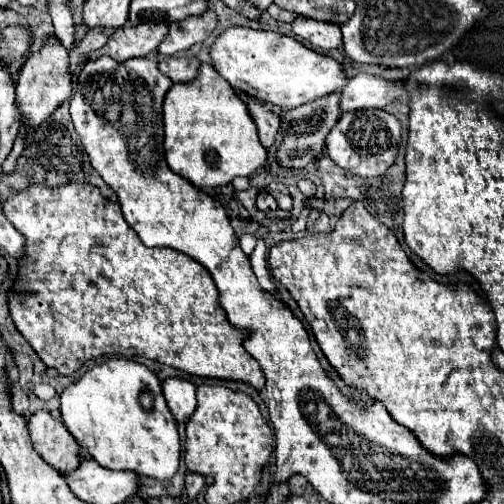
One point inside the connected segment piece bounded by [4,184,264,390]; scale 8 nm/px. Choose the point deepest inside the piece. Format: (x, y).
(86, 287)

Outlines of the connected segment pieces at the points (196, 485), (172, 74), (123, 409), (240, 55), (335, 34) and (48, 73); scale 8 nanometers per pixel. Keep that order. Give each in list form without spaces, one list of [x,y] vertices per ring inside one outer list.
[[[198,472],[186,474],[186,492],[188,492],[190,498],[204,492],[204,488],[206,488],[206,478],[202,474],[198,474]]]
[[[164,58],[158,62],[160,70],[172,80],[172,82],[190,82],[198,76],[198,68],[200,68],[200,60],[198,58]]]
[[[112,358],[90,368],[60,394],[62,422],[76,442],[102,466],[134,470],[168,480],[178,470],[180,438],[172,412],[166,412],[162,382],[144,364]]]
[[[236,26],[228,28],[212,44],[210,58],[214,70],[226,78],[234,90],[246,92],[250,98],[258,98],[282,110],[290,110],[324,94],[342,90],[348,82],[342,64],[334,58],[318,54],[300,44],[296,38],[276,32]]]
[[[296,18],[292,24],[292,32],[300,36],[302,40],[310,42],[316,48],[329,51],[342,46],[342,33],[340,26],[328,24],[328,22],[318,22],[312,18]]]
[[[50,34],[44,40],[44,46],[26,58],[26,62],[20,68],[20,76],[16,82],[16,102],[22,112],[22,118],[28,118],[30,122],[30,132],[26,136],[26,142],[30,142],[32,132],[38,128],[42,120],[46,120],[64,100],[70,98],[72,94],[72,74],[68,68],[68,52],[62,46],[62,42]]]

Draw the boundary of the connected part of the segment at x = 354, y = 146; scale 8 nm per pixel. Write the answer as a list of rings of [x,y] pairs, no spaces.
[[[356,110],[340,116],[336,126],[326,136],[326,154],[346,172],[356,176],[380,176],[384,174],[394,158],[400,142],[400,122],[386,110]]]

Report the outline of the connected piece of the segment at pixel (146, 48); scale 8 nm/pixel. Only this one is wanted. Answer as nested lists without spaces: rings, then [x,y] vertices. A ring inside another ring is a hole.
[[[138,24],[126,26],[120,30],[110,42],[98,50],[88,54],[90,60],[98,60],[100,56],[110,56],[116,62],[124,62],[130,58],[146,58],[158,50],[160,42],[166,38],[168,26],[166,24]]]

